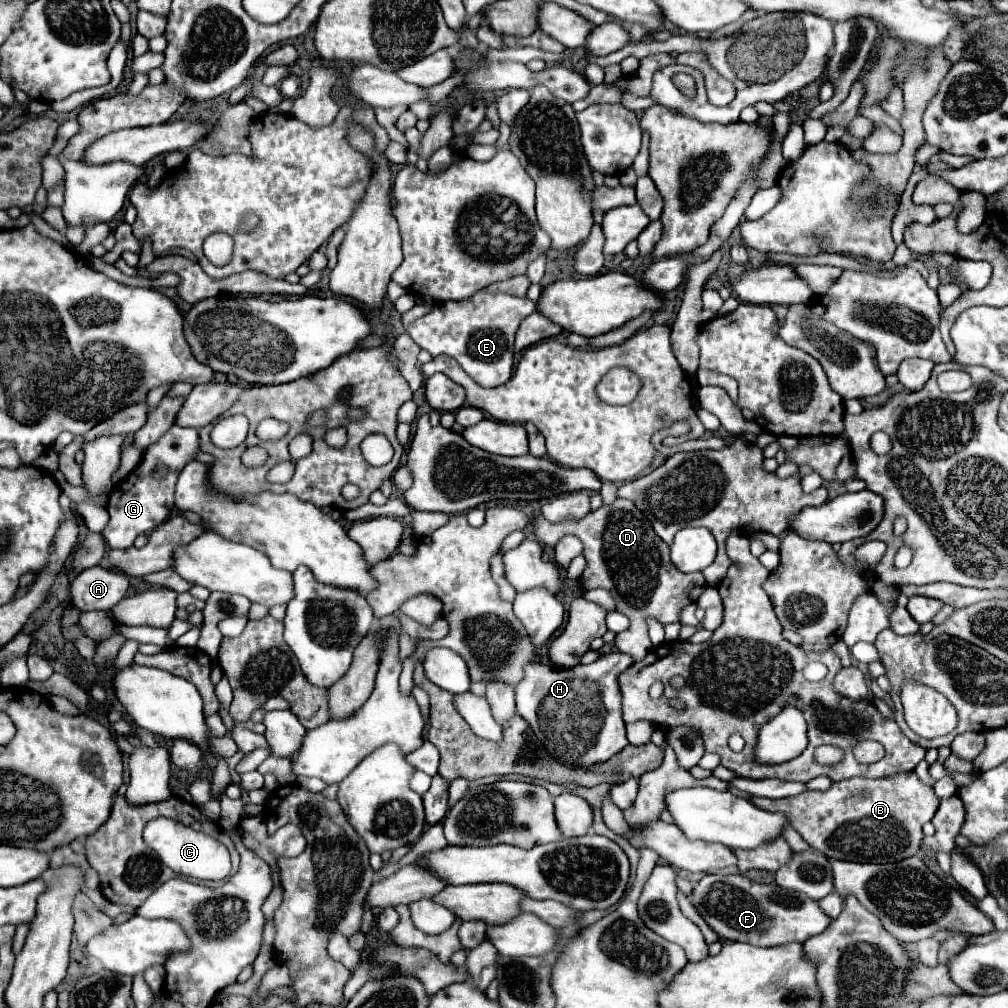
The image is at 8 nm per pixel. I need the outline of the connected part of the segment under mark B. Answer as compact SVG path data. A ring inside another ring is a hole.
M914 772L894 774L888 778L850 778L834 782L826 792L802 792L792 798L752 798L762 810L790 814L794 830L818 852L828 858L850 862L900 862L916 856L922 846L922 827L932 820L940 798L934 790L918 780ZM838 828L838 836L836 836Z

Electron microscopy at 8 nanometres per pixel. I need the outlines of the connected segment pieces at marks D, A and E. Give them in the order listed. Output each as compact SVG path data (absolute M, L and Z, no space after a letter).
M618 498L610 506L592 510L580 520L566 518L558 524L548 522L544 516L536 516L534 536L540 544L554 548L562 534L574 534L584 542L584 558L588 562L580 576L584 588L606 588L612 592L618 612L628 616L630 628L618 634L614 644L620 652L632 656L636 662L642 660L652 648L646 616L652 616L662 624L680 622L682 608L696 602L702 590L708 586L701 572L684 573L672 566L668 544L656 536L648 518L630 500Z
M94 566L76 576L70 588L70 596L78 610L110 610L126 596L128 586L130 582L126 574Z
M476 292L462 302L442 302L432 308L430 314L414 320L408 326L412 340L428 350L432 356L452 356L480 386L494 388L504 384L512 376L514 366L514 332L520 322L536 310L536 304L528 298L516 298L510 294L486 294Z

